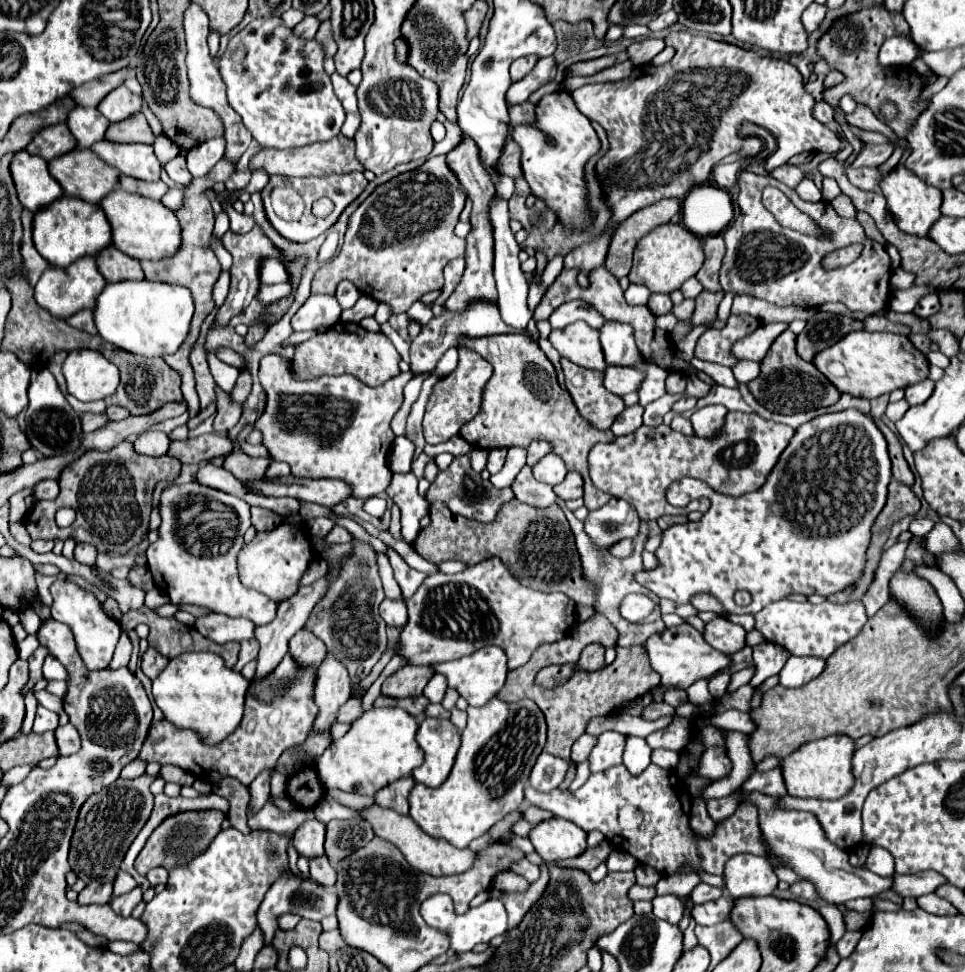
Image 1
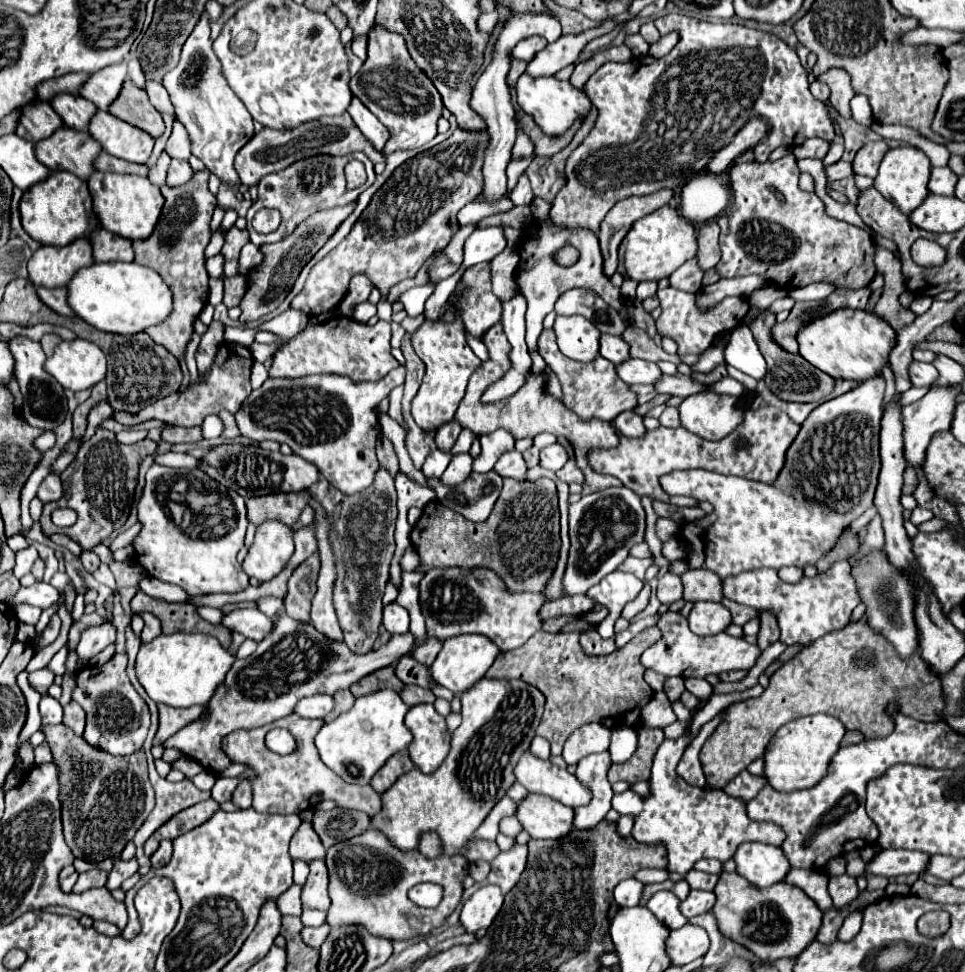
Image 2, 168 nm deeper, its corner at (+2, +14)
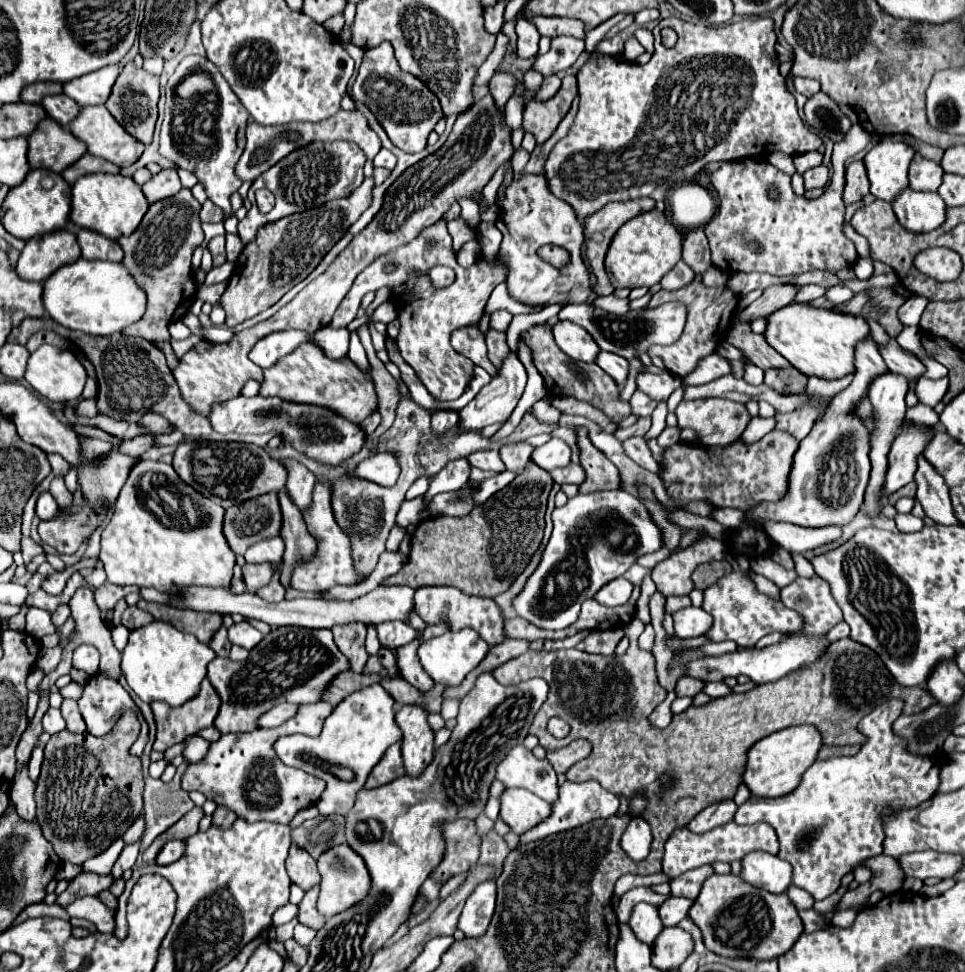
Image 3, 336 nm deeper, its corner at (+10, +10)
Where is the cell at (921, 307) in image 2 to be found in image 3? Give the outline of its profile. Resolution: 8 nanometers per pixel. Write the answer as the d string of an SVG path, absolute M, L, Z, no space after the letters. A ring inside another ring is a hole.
M891 338L888 341L888 347L882 351L882 359L886 361L888 369L896 375L902 375L910 381L916 381L924 375L926 367L920 363L918 357L914 355L908 355L902 351L902 347L896 343L896 339Z

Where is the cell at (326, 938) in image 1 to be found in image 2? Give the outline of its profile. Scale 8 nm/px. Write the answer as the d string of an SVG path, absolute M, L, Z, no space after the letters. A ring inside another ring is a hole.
M322 925L322 927L304 927L302 929L302 941L314 949L320 949L320 945L324 943L324 939L328 937L330 927Z

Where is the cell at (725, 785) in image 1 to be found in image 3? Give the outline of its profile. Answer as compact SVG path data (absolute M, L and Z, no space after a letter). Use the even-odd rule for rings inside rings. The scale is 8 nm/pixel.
M712 681L712 683L706 683L704 685L704 689L702 689L706 695L710 695L712 699L716 699L716 697L722 697L722 695L728 695L732 689L730 687L726 687L722 681Z

